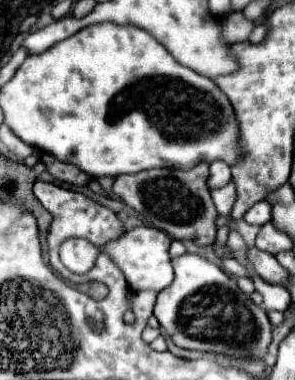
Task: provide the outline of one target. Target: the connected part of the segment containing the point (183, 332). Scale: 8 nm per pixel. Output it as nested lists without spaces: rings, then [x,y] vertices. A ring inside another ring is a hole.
[[[191,253],[173,259],[173,269],[175,269],[175,279],[167,289],[159,293],[153,313],[159,325],[165,329],[165,333],[171,337],[171,341],[177,347],[191,351],[205,351],[205,353],[223,353],[229,357],[253,357],[253,359],[265,357],[267,347],[271,343],[273,327],[267,319],[267,313],[259,305],[255,305],[245,293],[241,293],[233,277],[223,273],[215,263]]]

